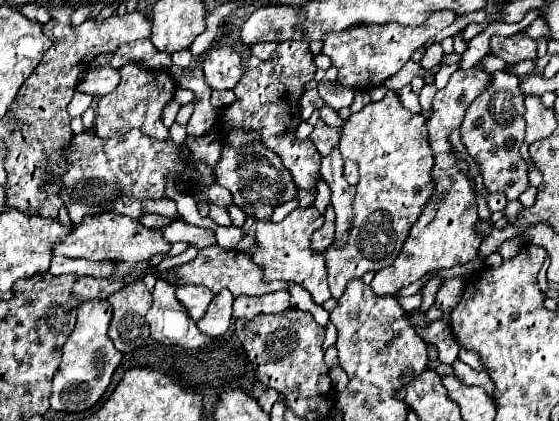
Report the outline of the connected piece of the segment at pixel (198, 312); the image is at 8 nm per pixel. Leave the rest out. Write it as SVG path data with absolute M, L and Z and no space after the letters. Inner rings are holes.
M178 286L176 298L188 310L192 320L200 320L206 314L214 294L204 286Z

